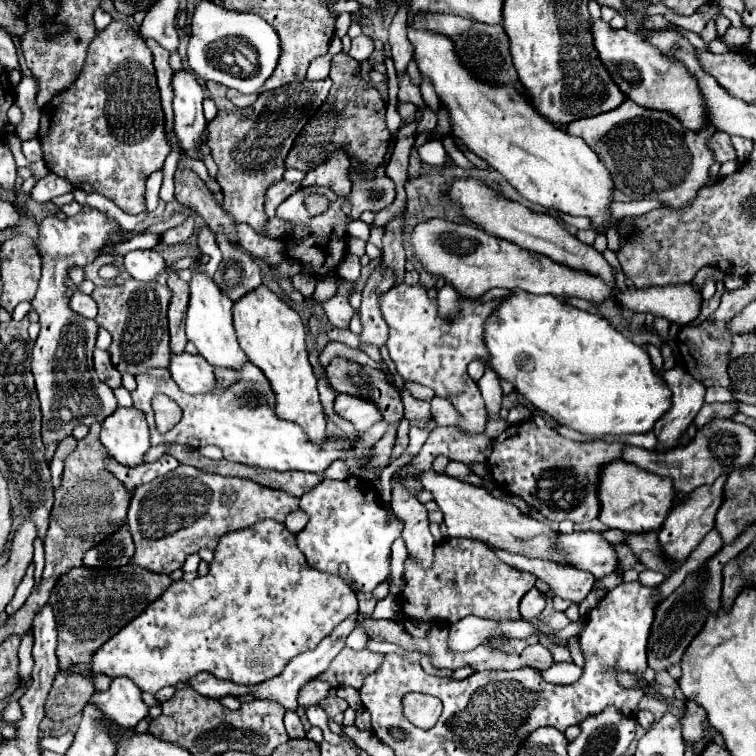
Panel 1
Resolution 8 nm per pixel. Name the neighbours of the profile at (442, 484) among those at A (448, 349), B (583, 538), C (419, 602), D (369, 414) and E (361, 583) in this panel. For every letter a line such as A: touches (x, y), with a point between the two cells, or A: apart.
A: apart
B: touches (557, 551)
C: touches (467, 537)
D: apart
E: apart

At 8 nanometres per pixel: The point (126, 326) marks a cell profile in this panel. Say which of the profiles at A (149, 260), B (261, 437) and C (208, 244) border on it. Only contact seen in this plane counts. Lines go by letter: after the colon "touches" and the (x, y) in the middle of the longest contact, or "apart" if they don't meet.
A: touches (141, 279)
B: touches (150, 368)
C: apart

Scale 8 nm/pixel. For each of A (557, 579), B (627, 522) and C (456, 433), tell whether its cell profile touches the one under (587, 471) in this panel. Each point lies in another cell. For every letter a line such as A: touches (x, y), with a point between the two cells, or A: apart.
A: apart
B: touches (597, 483)
C: touches (489, 450)

